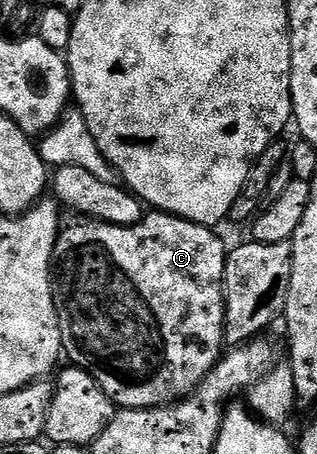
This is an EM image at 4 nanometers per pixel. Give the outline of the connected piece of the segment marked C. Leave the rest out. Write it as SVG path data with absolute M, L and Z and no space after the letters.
M149 211L145 216L130 226L107 224L101 220L80 218L77 224L65 223L60 229L60 236L52 255L52 293L56 303L56 313L62 334L63 355L68 356L75 367L86 370L102 390L112 399L117 409L121 408L162 408L187 399L195 392L207 376L212 373L220 357L225 355L226 341L226 298L224 297L224 279L229 249L224 248L220 236L207 224L195 224L181 216L171 216L169 212Z

